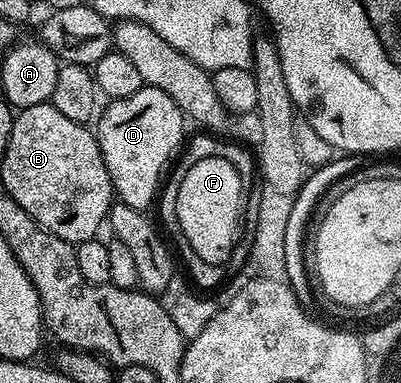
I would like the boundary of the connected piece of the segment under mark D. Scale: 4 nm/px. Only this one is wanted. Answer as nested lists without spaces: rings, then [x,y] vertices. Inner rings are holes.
[[[142,86],[133,96],[116,98],[106,105],[97,118],[97,137],[114,197],[129,208],[146,211],[147,205],[156,201],[161,179],[184,141],[185,115],[165,92],[152,86]]]

